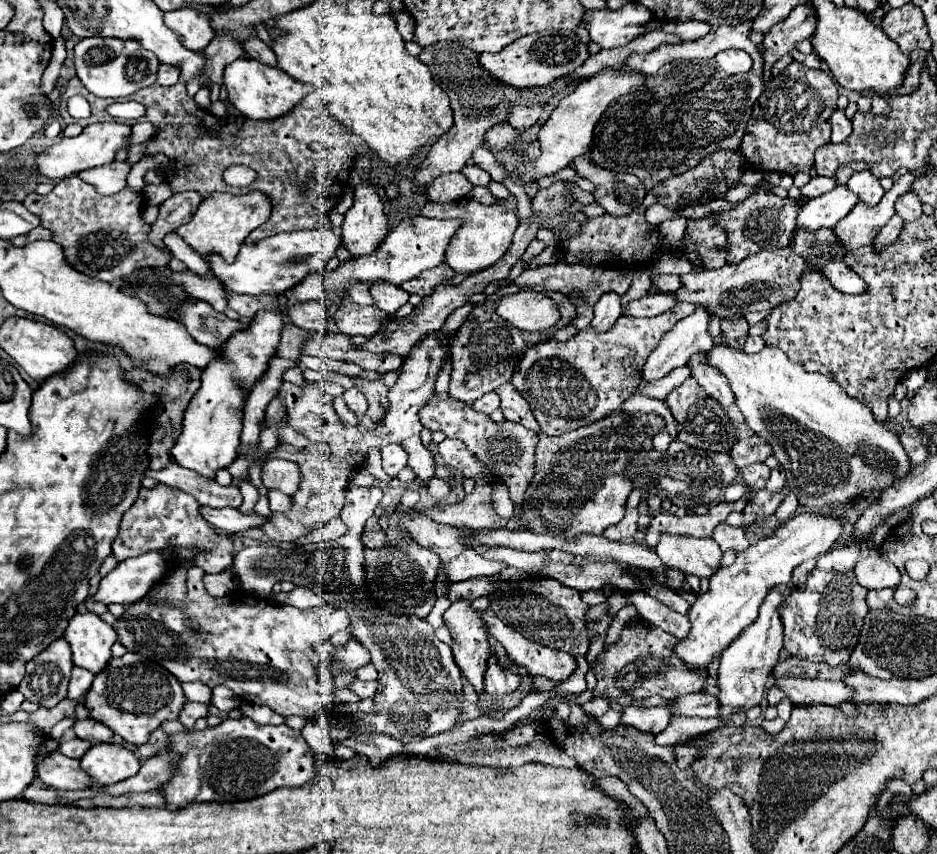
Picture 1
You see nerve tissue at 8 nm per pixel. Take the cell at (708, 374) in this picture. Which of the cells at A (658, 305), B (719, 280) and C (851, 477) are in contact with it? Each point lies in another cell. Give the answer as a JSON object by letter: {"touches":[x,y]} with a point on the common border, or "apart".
{"A":"apart","B":"apart","C":{"touches":[722,374]}}

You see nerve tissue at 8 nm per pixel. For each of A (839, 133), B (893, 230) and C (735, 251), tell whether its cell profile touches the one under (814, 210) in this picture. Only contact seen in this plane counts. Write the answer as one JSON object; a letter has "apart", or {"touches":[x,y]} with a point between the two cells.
{"A":"apart","B":"apart","C":{"touches":[797,215]}}

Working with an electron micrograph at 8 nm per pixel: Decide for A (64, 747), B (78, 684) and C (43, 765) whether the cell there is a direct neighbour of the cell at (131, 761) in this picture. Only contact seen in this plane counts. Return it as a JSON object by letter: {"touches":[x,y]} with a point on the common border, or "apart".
{"A":{"touches":[85,752]},"B":"apart","C":{"touches":[85,773]}}

